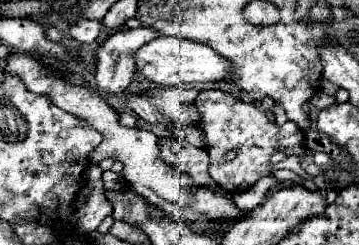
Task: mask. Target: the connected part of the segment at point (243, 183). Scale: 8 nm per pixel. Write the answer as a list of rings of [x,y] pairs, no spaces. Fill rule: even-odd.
[[[202,90],[198,92],[194,104],[200,110],[198,126],[204,130],[208,142],[210,176],[230,192],[248,190],[262,176],[268,176],[268,162],[276,150],[300,154],[304,148],[304,132],[298,128],[298,124],[286,122],[284,126],[276,126],[254,102],[244,102],[222,90]],[[228,150],[236,152],[234,160],[222,158]]]

